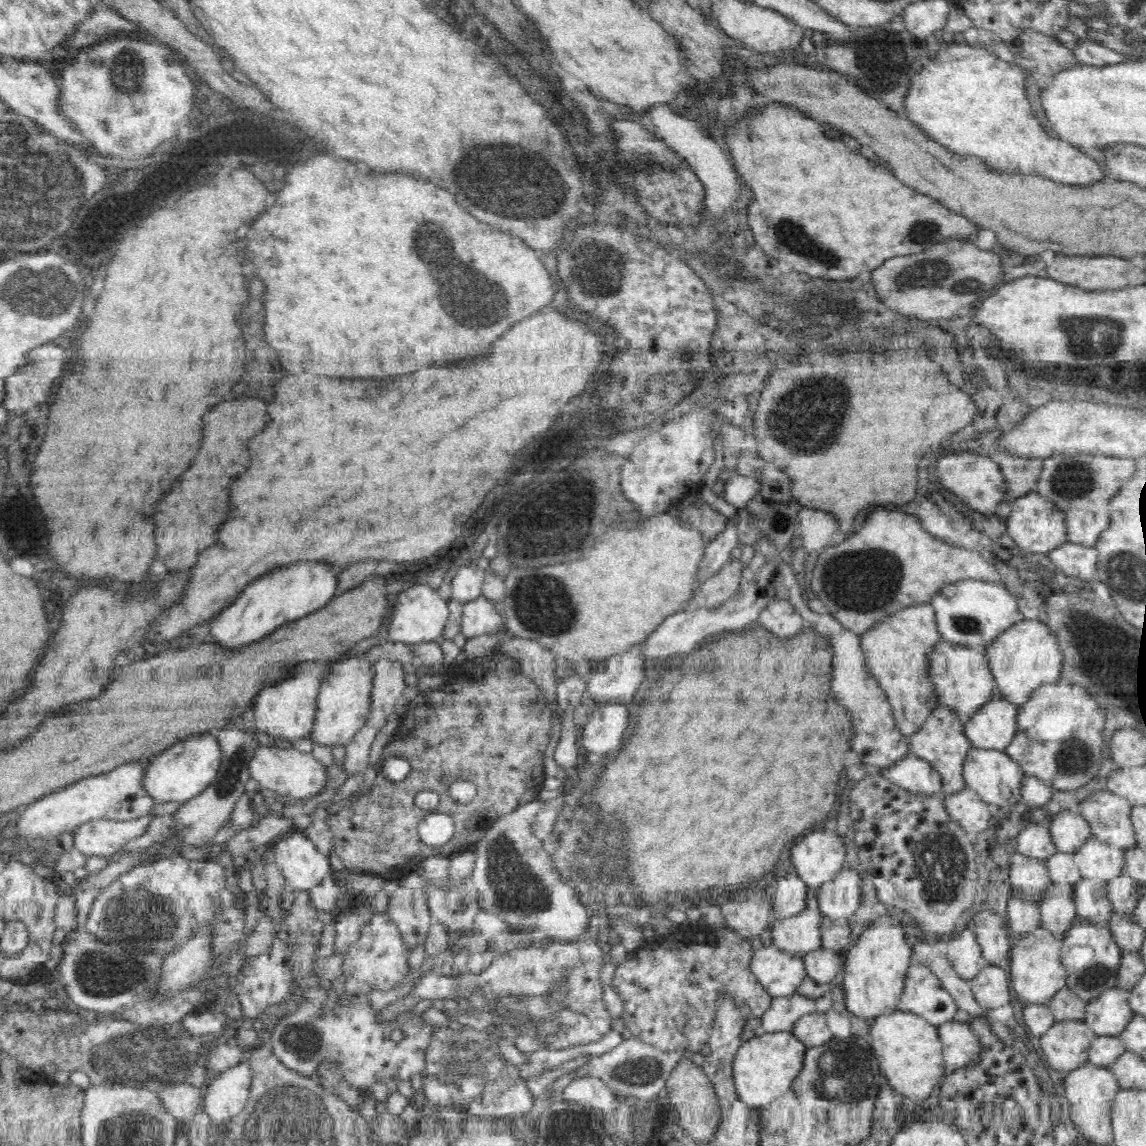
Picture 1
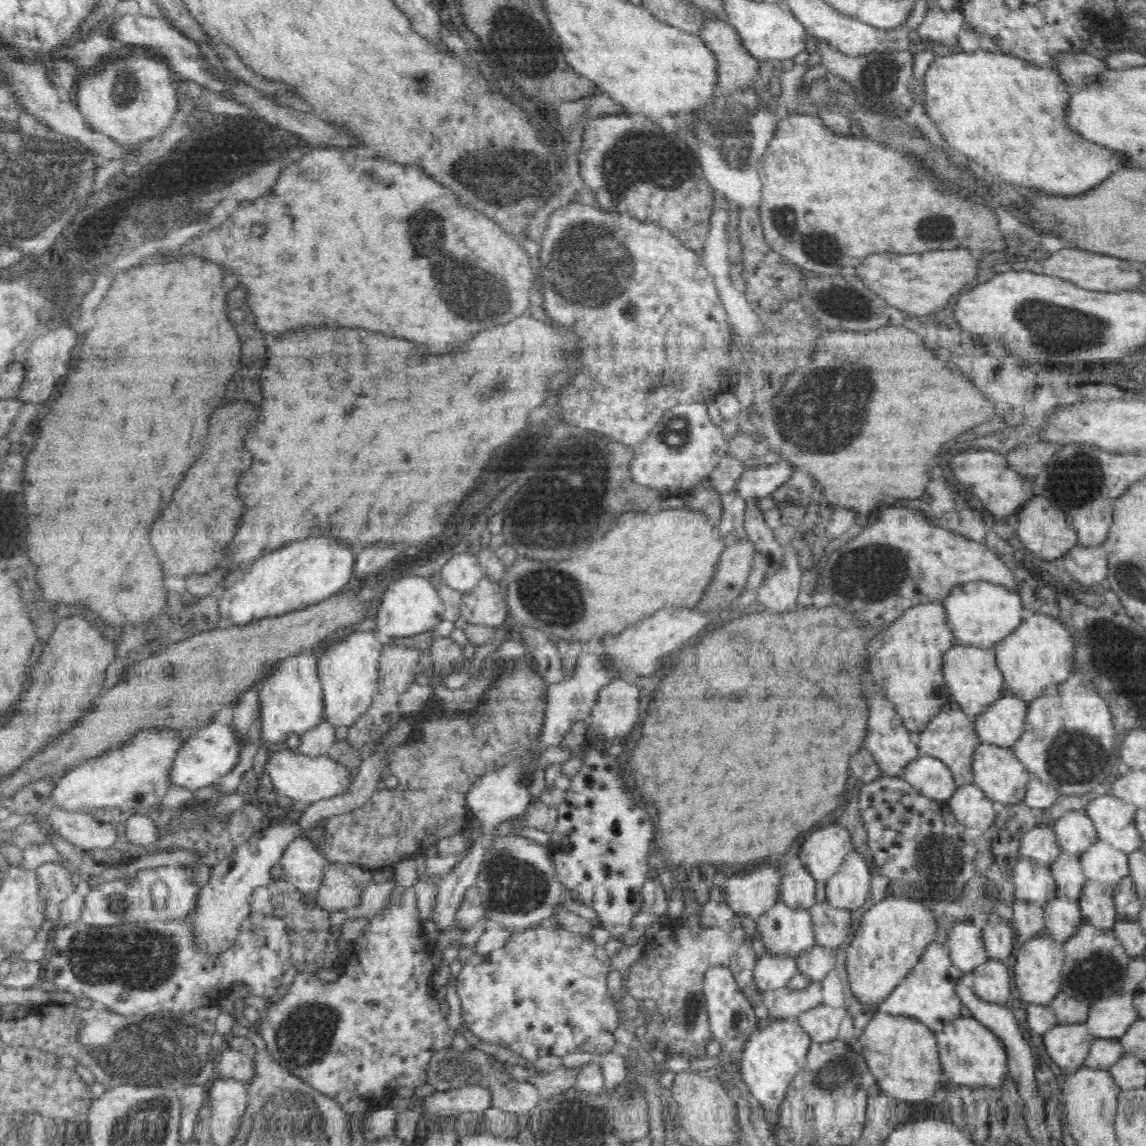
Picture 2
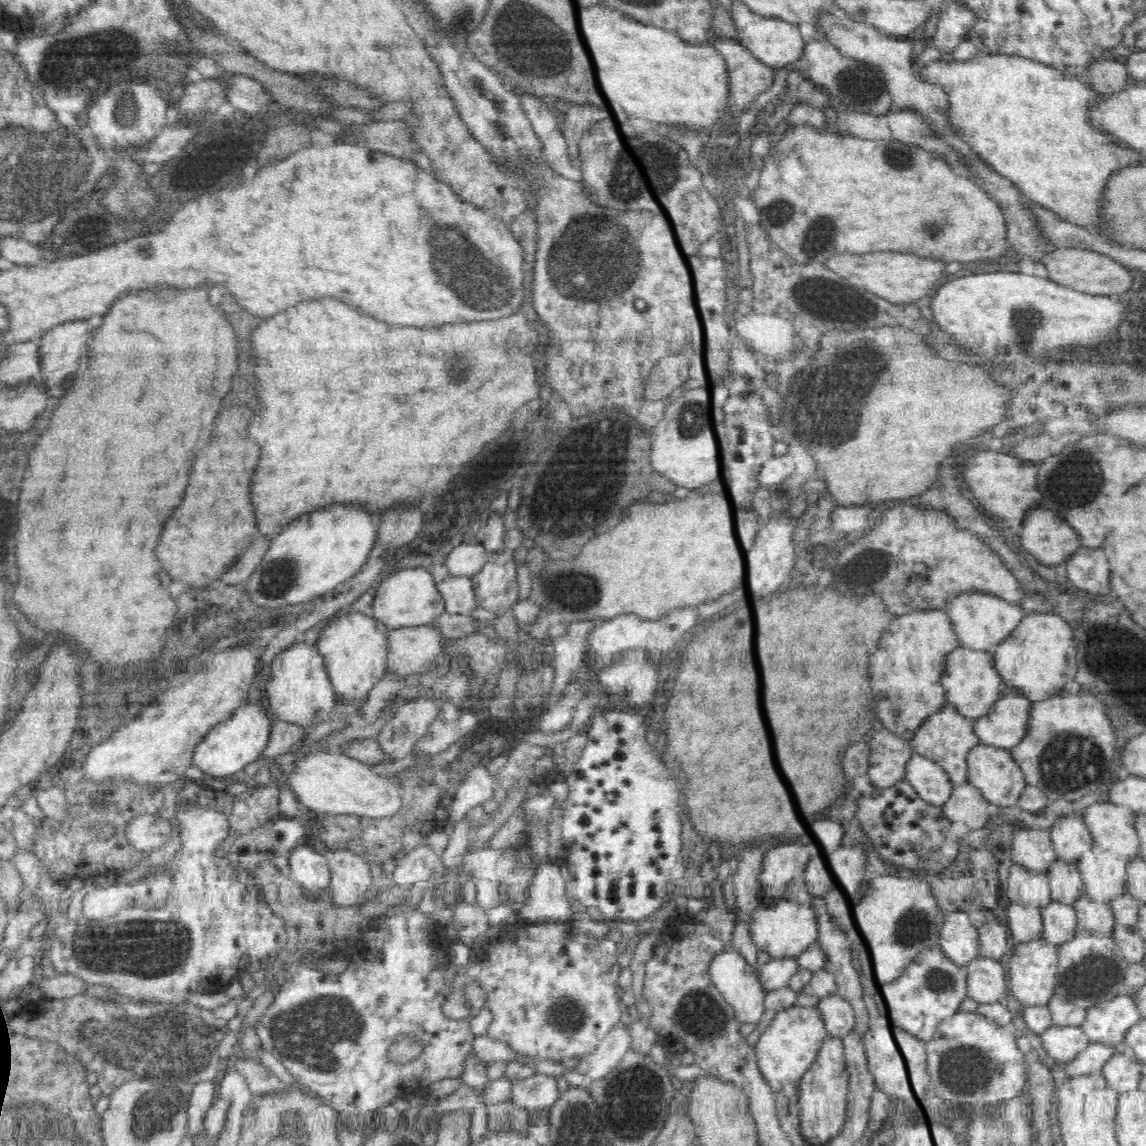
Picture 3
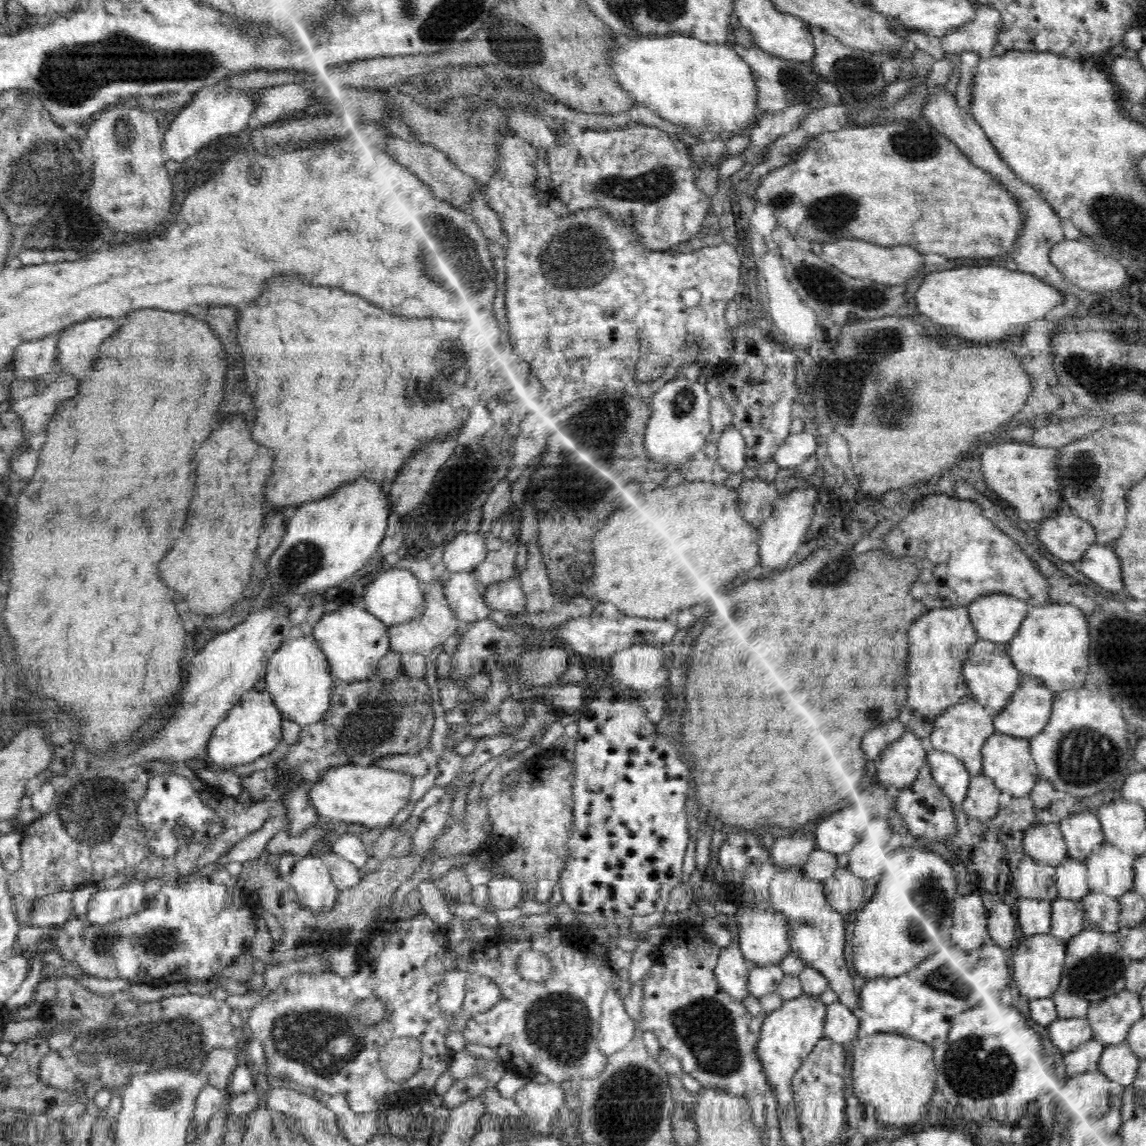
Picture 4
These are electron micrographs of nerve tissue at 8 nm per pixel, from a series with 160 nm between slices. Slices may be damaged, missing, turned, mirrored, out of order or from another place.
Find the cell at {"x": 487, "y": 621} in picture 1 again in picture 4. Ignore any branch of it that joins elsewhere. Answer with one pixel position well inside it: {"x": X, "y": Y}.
{"x": 500, "y": 563}

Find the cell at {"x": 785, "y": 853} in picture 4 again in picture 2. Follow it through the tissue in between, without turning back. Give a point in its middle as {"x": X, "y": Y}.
{"x": 751, "y": 893}

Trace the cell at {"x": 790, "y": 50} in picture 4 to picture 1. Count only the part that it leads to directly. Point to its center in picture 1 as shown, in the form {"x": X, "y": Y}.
{"x": 765, "y": 30}

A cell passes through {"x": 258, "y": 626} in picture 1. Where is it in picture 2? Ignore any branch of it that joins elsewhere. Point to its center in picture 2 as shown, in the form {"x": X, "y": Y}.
{"x": 303, "y": 574}

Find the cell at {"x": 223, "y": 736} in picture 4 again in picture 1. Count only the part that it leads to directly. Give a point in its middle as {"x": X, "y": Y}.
{"x": 182, "y": 772}

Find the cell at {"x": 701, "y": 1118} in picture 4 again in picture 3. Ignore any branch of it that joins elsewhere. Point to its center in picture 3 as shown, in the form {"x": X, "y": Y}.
{"x": 723, "y": 1120}

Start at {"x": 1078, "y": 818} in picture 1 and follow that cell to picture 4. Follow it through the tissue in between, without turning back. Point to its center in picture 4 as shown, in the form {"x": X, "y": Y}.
{"x": 1083, "y": 833}

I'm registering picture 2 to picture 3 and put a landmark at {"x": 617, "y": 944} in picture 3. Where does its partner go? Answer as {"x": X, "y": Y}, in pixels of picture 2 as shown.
{"x": 609, "y": 946}

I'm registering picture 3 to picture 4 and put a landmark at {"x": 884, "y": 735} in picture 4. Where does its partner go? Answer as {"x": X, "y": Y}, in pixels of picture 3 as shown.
{"x": 873, "y": 743}

